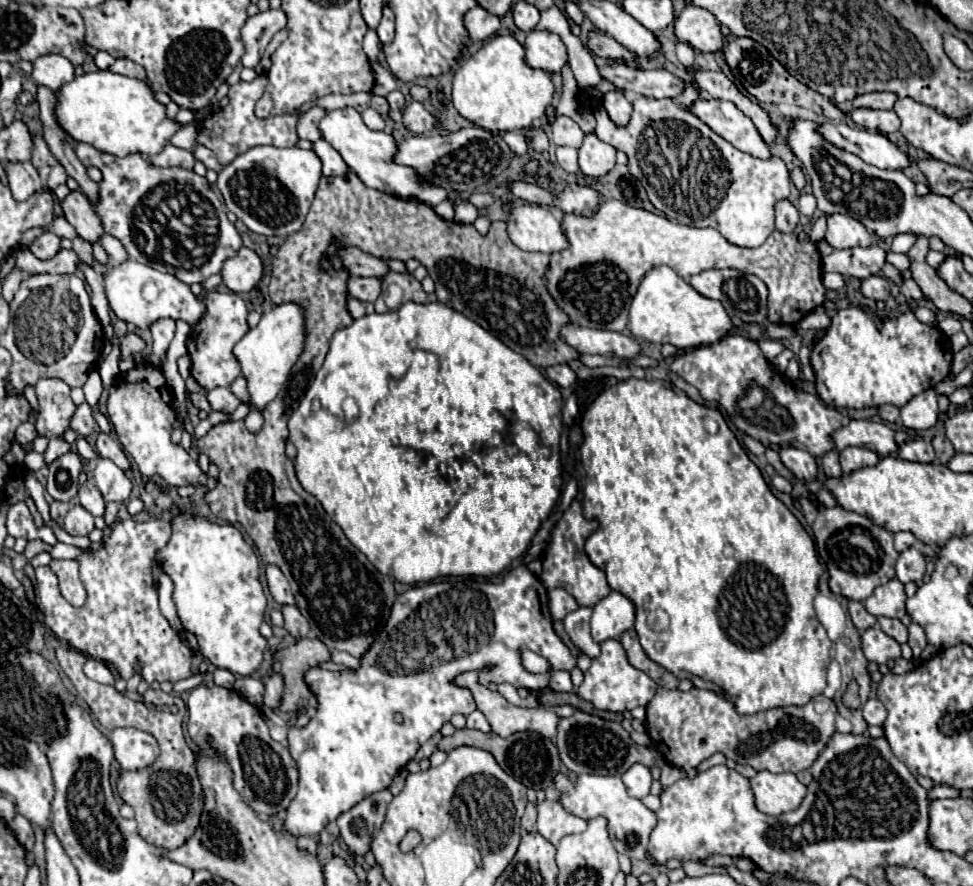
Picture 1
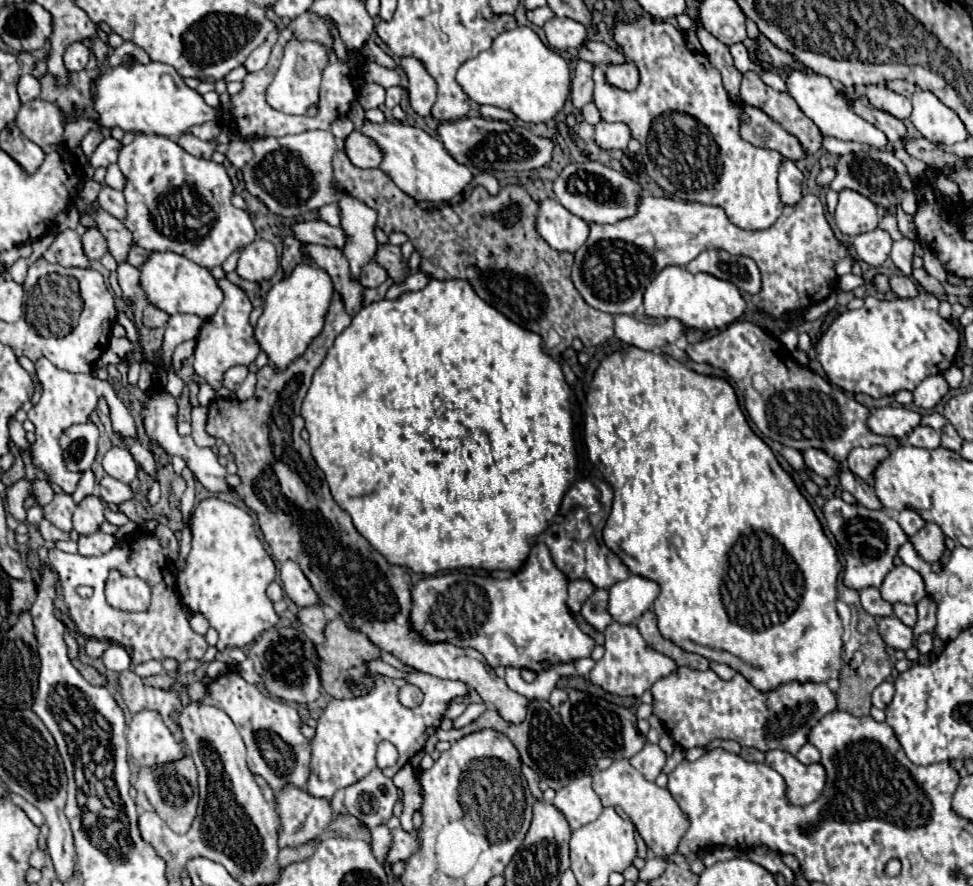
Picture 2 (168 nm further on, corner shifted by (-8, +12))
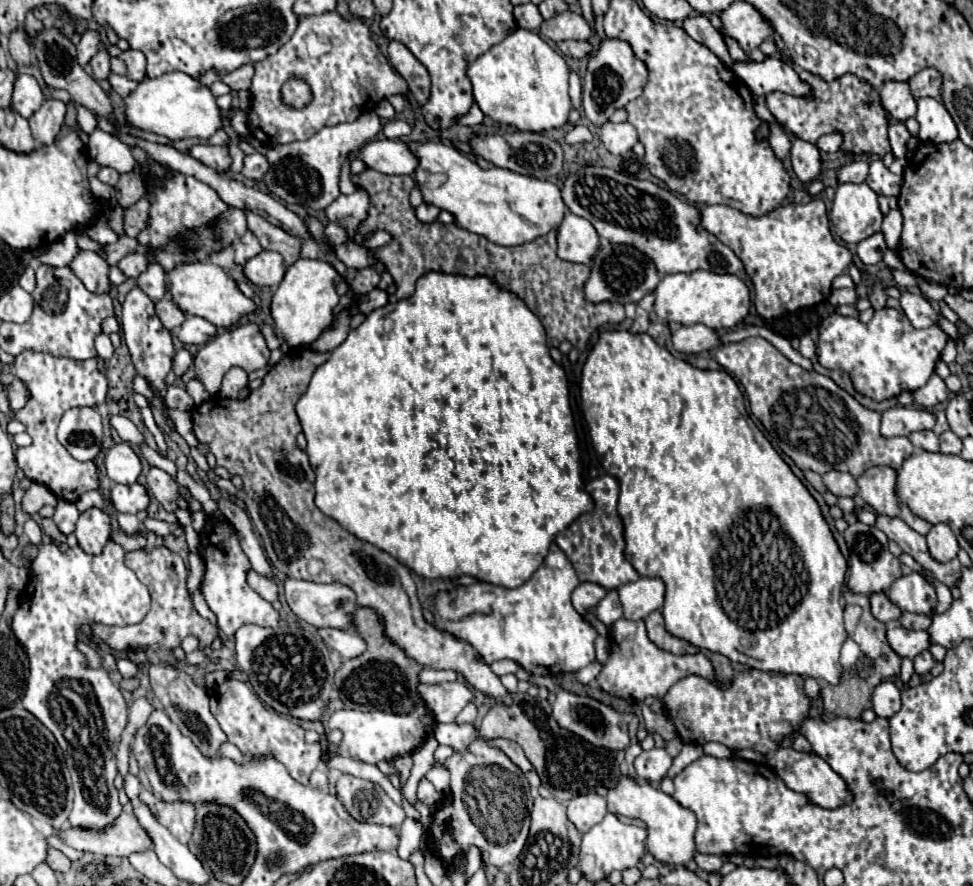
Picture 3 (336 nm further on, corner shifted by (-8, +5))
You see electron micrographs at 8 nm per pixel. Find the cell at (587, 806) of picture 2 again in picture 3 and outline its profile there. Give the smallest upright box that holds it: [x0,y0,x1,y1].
[567,793,607,833]

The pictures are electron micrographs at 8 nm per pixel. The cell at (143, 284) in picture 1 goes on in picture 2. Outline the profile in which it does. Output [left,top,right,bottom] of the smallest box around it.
[141,252,223,320]

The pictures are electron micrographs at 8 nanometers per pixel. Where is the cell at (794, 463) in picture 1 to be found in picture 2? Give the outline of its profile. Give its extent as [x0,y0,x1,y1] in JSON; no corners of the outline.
[803,448,841,478]

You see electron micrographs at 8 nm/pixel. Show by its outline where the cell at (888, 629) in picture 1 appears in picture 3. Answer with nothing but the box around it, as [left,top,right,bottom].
[899,611,931,631]

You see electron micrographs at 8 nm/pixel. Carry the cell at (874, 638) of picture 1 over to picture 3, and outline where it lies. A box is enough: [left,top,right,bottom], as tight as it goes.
[887,627,931,659]

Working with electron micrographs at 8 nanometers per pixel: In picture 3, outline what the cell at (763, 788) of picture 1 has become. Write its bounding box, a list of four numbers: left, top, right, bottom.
[767,747,851,809]

